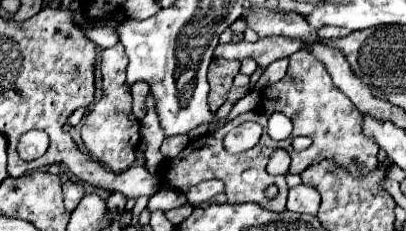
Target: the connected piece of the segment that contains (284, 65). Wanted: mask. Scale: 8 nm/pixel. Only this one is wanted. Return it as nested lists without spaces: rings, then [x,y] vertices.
[[[278,59],[278,61],[274,61],[274,63],[270,63],[266,69],[264,69],[264,73],[262,73],[262,77],[258,79],[258,83],[254,85],[254,89],[264,89],[264,87],[268,87],[268,85],[272,85],[272,83],[276,83],[276,81],[280,81],[284,75],[286,75],[286,69],[288,69],[288,59]]]

